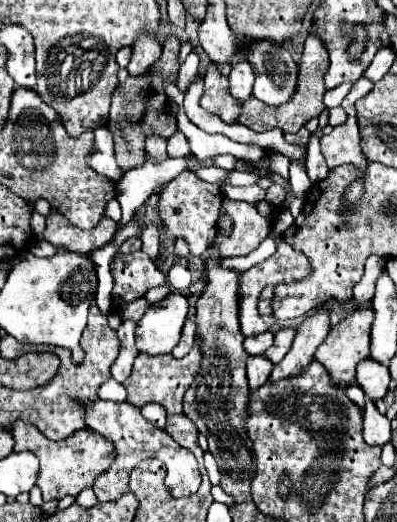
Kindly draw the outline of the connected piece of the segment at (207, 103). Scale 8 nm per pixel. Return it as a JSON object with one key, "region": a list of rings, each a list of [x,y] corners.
{"region":[[[212,62],[204,72],[204,94],[200,104],[204,110],[220,116],[226,124],[236,124],[236,116],[242,110],[242,102],[230,94],[228,78],[222,76]]]}

